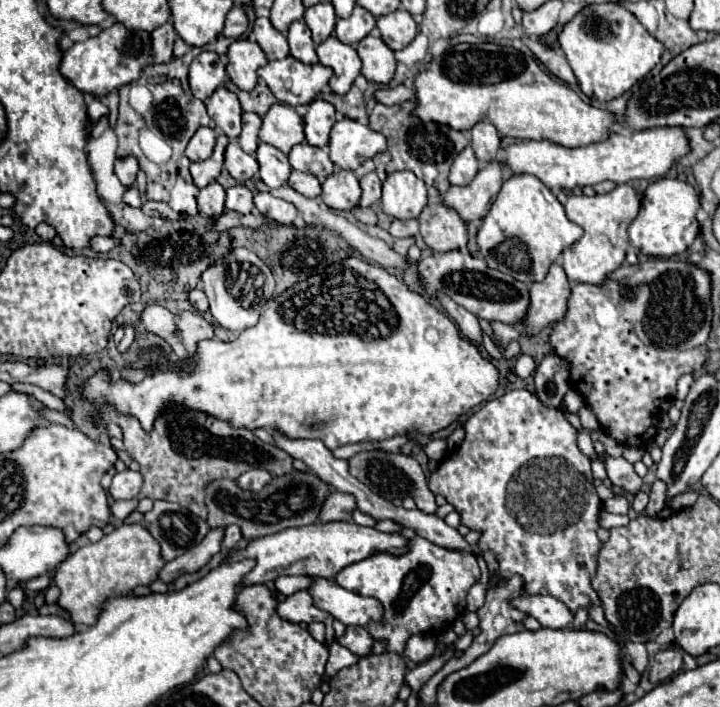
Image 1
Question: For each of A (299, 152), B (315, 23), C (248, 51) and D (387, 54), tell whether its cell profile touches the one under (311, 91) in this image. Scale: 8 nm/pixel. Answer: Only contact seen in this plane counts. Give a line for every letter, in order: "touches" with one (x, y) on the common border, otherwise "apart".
A: apart
B: apart
C: touches (259, 68)
D: apart

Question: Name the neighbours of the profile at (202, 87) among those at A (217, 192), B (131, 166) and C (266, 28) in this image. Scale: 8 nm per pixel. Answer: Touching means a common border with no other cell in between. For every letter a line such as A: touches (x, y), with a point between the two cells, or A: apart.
A: apart
B: apart
C: apart

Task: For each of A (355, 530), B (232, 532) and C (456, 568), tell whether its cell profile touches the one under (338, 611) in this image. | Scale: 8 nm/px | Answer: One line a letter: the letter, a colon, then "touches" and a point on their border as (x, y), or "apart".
A: touches (324, 577)
B: apart
C: touches (364, 596)

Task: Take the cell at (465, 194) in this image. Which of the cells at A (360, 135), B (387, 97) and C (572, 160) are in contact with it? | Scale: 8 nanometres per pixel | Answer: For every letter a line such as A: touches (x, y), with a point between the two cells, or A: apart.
A: apart
B: apart
C: touches (505, 164)

